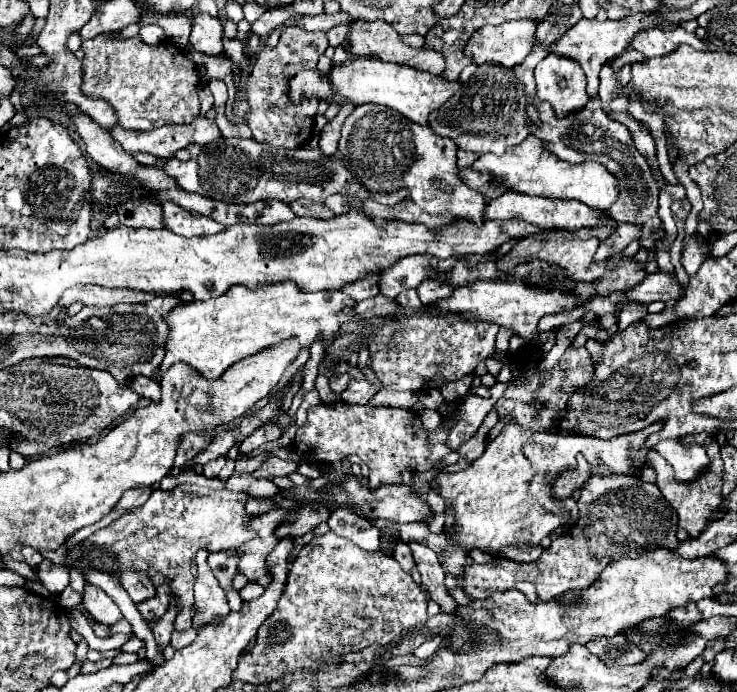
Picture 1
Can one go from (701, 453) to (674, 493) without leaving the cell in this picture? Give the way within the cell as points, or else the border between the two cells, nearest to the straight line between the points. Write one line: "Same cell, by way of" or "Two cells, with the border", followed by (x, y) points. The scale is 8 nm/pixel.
Two cells, with the border (655, 451), (670, 464), (670, 467), (673, 467), (674, 477), (678, 483), (693, 483), (708, 471), (709, 464), (712, 463), (706, 446)

